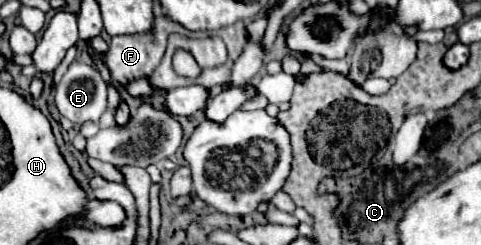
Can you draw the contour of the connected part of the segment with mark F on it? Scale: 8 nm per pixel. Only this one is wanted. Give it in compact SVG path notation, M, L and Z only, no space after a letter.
M159 17L155 19L153 23L153 29L155 29L155 35L147 35L147 33L137 33L137 35L115 35L109 43L109 51L103 55L103 63L107 65L109 73L111 73L111 79L113 83L119 83L119 85L125 85L129 83L131 79L137 79L137 77L149 77L153 73L153 69L157 67L157 63L161 61L163 53L165 53L165 47L167 47L167 37L171 33L181 33L185 37L205 37L207 33L191 33L187 29L183 29L181 25L169 21L167 17Z

